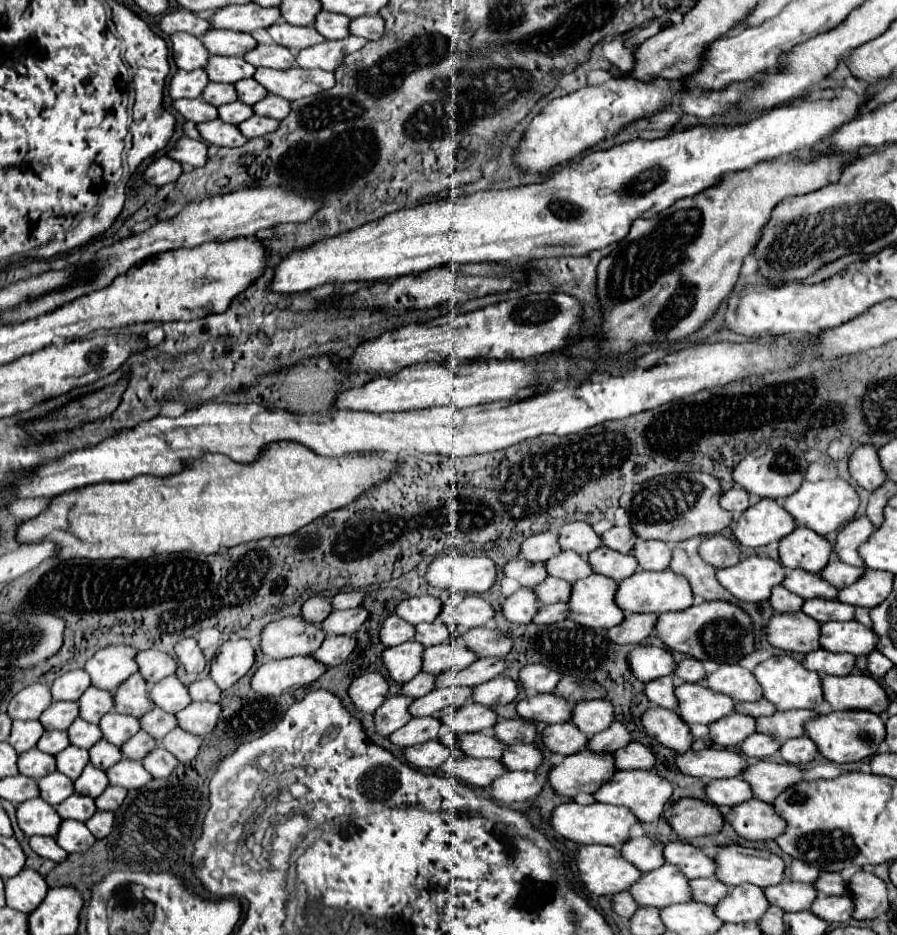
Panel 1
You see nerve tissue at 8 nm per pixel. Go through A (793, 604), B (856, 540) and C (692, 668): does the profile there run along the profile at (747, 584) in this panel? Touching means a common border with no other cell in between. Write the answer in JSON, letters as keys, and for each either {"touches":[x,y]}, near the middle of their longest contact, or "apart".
{"A":{"touches":[772,588]},"B":"apart","C":"apart"}

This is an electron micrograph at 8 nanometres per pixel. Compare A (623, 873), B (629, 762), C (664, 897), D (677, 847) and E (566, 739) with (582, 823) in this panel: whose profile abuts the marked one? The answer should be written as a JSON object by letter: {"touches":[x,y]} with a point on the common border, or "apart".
{"A":{"touches":[601,844]},"B":"apart","C":"apart","D":"apart","E":"apart"}

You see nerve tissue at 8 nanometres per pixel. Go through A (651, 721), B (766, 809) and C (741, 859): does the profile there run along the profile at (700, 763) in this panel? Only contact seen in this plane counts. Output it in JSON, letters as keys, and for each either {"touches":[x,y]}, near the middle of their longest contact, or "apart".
{"A":{"touches":[683,751]},"B":"apart","C":"apart"}

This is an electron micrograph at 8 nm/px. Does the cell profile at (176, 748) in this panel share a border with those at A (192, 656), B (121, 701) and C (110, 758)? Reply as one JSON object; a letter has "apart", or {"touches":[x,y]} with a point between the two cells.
{"A":"apart","B":"apart","C":"apart"}

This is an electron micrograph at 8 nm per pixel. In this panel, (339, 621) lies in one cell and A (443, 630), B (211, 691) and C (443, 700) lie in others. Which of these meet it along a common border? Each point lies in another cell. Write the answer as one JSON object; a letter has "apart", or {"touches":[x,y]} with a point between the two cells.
{"A":"apart","B":"apart","C":"apart"}

